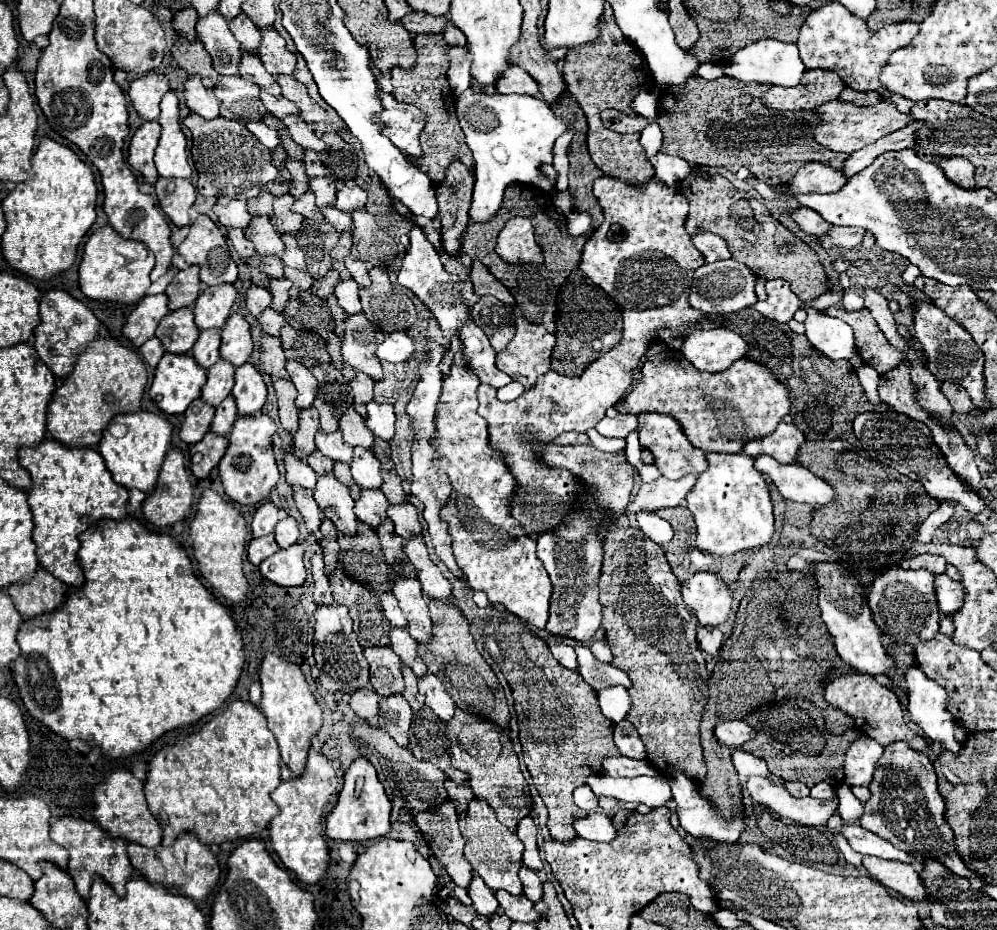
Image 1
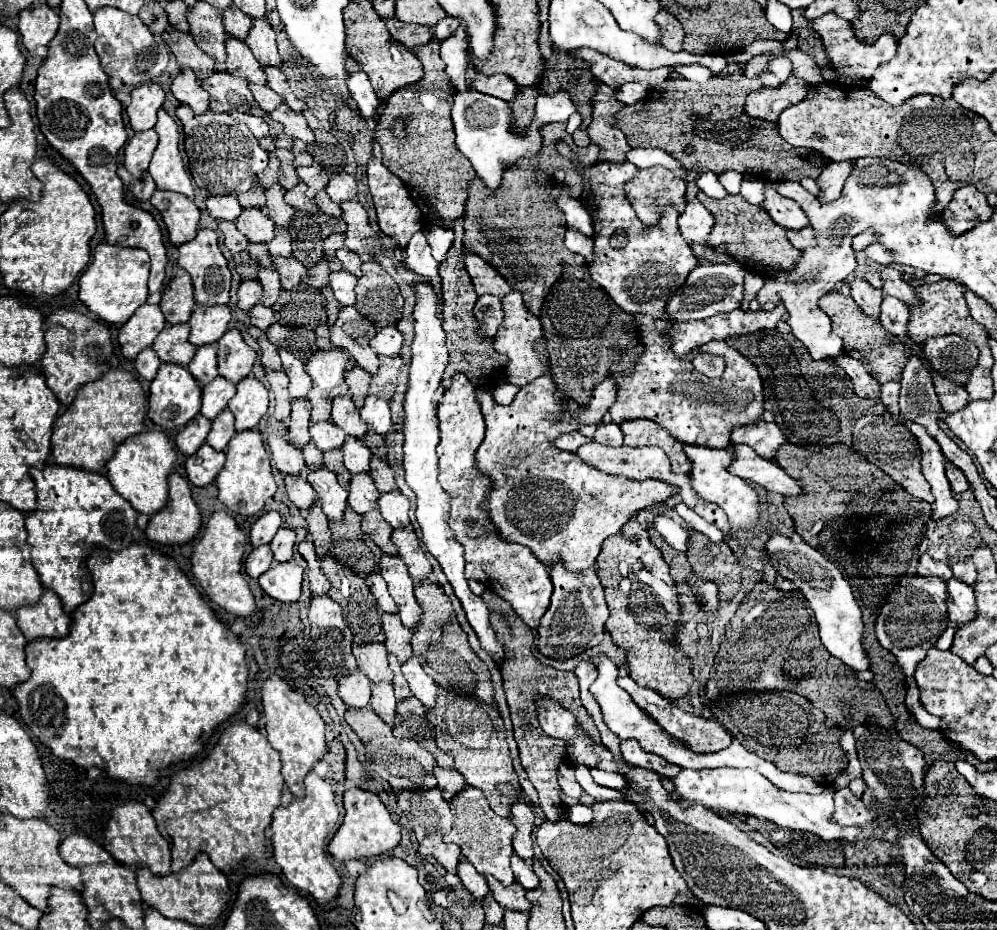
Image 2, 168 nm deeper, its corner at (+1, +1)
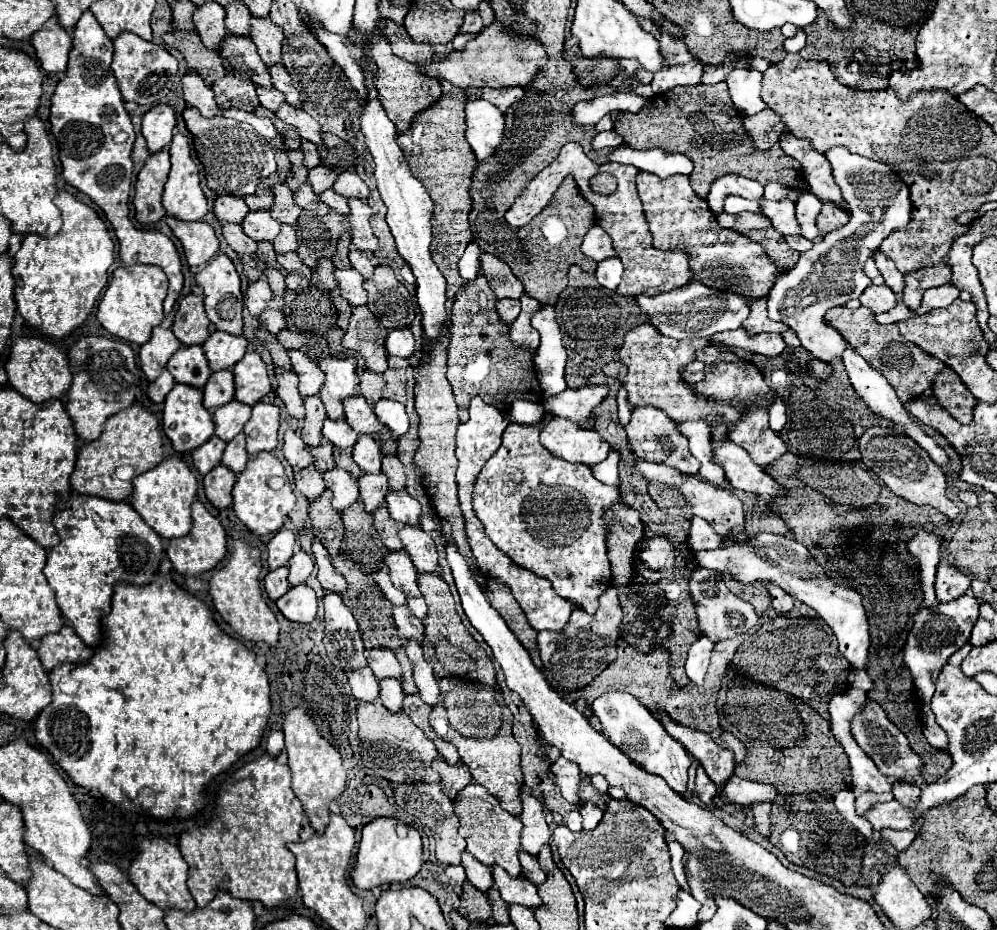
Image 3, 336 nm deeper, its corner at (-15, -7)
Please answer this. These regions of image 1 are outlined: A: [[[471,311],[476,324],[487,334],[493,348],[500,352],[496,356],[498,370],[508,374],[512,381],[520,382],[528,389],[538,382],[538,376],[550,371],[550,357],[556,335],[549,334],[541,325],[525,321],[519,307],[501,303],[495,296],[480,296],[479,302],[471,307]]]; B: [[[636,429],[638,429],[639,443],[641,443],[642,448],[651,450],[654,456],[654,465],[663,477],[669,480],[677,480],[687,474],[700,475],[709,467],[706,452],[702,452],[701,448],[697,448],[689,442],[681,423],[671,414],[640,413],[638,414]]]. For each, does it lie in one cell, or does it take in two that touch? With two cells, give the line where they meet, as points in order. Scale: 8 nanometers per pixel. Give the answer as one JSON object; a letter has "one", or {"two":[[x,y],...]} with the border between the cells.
{"A":{"two":[[515,306],[513,308],[515,333],[504,350],[500,352]]},"B":"one"}

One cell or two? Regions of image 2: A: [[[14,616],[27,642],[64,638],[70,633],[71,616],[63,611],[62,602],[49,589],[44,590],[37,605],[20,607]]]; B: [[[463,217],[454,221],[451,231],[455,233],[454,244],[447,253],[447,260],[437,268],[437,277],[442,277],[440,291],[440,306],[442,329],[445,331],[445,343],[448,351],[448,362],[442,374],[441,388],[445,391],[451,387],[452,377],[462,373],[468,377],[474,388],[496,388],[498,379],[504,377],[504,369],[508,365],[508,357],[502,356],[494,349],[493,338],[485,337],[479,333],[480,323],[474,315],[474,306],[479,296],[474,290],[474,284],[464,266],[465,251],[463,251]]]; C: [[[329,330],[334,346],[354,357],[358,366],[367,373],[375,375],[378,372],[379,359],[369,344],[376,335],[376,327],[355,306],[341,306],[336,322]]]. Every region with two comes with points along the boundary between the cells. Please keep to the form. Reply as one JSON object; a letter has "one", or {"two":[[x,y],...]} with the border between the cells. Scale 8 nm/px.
{"A":"one","B":"one","C":"one"}

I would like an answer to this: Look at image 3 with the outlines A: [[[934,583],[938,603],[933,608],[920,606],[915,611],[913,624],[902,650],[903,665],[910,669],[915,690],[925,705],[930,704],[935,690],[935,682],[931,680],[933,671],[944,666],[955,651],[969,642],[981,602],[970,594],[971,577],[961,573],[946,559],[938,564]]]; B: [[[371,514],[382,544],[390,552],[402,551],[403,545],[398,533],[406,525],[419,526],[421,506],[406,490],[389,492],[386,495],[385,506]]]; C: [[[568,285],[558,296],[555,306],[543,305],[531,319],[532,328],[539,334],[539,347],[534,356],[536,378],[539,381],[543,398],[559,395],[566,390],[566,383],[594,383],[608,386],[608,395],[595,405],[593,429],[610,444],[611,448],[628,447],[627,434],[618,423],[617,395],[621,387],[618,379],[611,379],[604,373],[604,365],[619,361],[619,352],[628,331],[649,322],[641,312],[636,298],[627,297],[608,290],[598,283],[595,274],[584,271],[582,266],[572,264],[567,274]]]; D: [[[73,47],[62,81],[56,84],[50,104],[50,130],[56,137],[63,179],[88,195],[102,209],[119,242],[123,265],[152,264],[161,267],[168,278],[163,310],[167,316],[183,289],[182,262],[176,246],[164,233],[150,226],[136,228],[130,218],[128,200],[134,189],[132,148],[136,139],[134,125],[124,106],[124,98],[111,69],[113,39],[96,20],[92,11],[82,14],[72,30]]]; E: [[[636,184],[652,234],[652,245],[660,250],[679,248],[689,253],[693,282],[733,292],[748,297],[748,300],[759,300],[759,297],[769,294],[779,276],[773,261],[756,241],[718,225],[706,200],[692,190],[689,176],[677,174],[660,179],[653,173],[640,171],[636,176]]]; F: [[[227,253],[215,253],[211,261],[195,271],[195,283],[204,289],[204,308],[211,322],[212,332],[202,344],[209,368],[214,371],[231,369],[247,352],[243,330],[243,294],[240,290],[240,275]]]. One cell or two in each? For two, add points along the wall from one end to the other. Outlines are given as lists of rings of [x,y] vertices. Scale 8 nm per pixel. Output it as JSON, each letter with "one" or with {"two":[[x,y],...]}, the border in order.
{"A":{"two":[[969,593],[964,593],[952,600],[938,602]]},"B":{"two":[[385,506],[393,518],[405,525]]},"C":{"two":[[553,306],[555,322],[559,327],[566,352],[566,382]]},"D":"one","E":"one","F":{"two":[[212,330],[218,329],[237,335],[241,334]]}}

